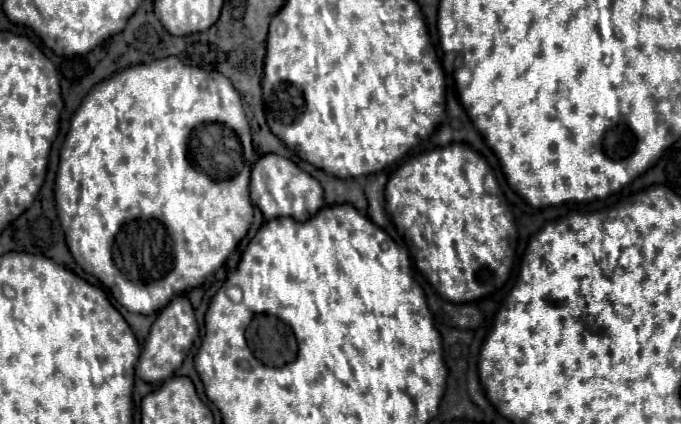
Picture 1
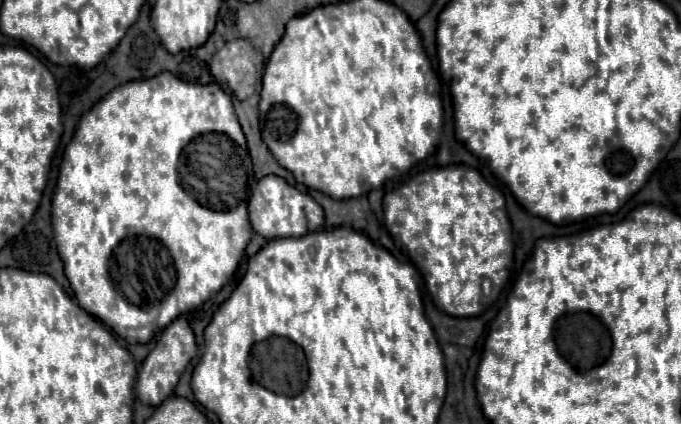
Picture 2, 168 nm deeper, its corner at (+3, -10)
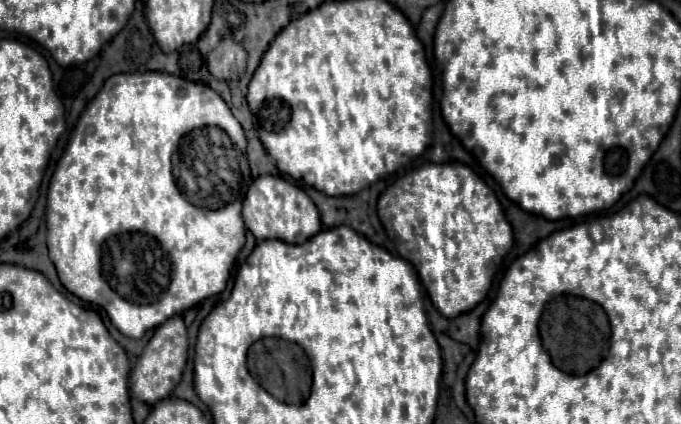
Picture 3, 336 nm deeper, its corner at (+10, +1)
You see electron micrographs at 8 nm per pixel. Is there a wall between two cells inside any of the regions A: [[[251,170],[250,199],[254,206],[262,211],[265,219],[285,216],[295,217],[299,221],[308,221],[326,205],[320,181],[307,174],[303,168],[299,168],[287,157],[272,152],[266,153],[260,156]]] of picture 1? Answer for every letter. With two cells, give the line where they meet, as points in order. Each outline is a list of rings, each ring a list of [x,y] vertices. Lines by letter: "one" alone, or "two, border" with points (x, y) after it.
A: one

